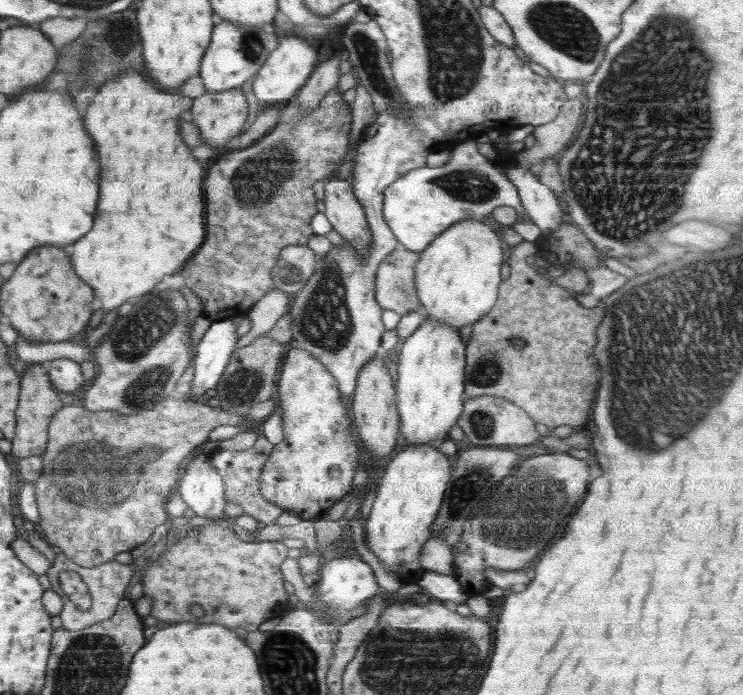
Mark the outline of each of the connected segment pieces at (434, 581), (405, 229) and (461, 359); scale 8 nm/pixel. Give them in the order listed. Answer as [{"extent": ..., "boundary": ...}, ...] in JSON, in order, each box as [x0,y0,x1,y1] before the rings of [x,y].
[{"extent":[418,572,470,603],"boundary":[[[426,572],[418,584],[428,596],[439,602],[466,603],[470,598],[452,575]]]},{"extent":[383,139,525,253],"boundary":[[[474,139],[465,142],[459,142],[458,144],[452,146],[452,155],[450,155],[448,163],[436,168],[424,165],[423,167],[408,171],[406,175],[402,175],[400,179],[396,179],[396,181],[392,182],[391,185],[388,185],[388,187],[384,189],[383,217],[398,243],[402,243],[403,246],[408,250],[420,253],[442,232],[445,232],[448,228],[450,228],[450,226],[452,226],[452,224],[456,224],[456,222],[460,222],[460,220],[478,220],[478,222],[492,223],[494,224],[492,228],[494,228],[494,230],[499,230],[500,227],[495,225],[494,220],[491,218],[491,214],[494,208],[498,208],[500,206],[508,205],[514,207],[518,217],[522,217],[525,212],[525,208],[522,206],[516,185],[512,184],[512,181],[507,179],[507,176],[505,175],[504,169],[501,165],[494,164],[492,159],[488,159],[487,156],[484,156],[482,153],[480,153],[478,145],[480,145],[480,143],[476,142]]]},{"extent":[396,320,466,446],"boundary":[[[425,320],[402,344],[398,358],[396,380],[396,408],[400,416],[399,435],[409,446],[438,446],[449,440],[450,428],[456,424],[464,404],[464,369],[466,344],[460,338],[460,330]]]}]

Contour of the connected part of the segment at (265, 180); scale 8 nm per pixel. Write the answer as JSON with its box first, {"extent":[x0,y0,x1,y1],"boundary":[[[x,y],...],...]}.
{"extent":[182,87,352,321],"boundary":[[[337,87],[330,90],[324,98],[318,103],[318,108],[314,109],[312,113],[308,115],[302,115],[297,113],[294,117],[290,118],[288,122],[278,122],[277,125],[264,135],[259,138],[252,146],[243,149],[229,150],[224,155],[220,155],[213,159],[212,168],[208,172],[206,182],[204,182],[204,196],[206,196],[206,236],[208,236],[208,246],[206,246],[206,236],[204,236],[204,244],[198,248],[196,256],[188,260],[186,268],[182,270],[182,278],[186,282],[186,288],[190,288],[198,300],[202,302],[202,312],[206,318],[211,321],[220,321],[223,319],[231,319],[232,317],[242,317],[248,314],[249,310],[262,298],[266,296],[270,290],[274,290],[276,285],[272,281],[271,270],[274,268],[274,264],[280,256],[280,250],[292,245],[304,246],[308,240],[314,235],[311,228],[312,217],[317,213],[316,209],[316,197],[314,197],[314,190],[312,186],[316,182],[326,181],[330,176],[338,173],[338,168],[342,166],[344,157],[348,152],[349,148],[349,132],[350,126],[352,125],[351,115],[351,103],[345,102],[343,93],[338,90]]]}

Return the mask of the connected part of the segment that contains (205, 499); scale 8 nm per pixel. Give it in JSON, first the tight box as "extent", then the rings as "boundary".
{"extent":[177,454,225,522],"boundary":[[[206,454],[184,468],[177,489],[181,500],[196,516],[218,522],[225,519],[225,485],[208,463]]]}

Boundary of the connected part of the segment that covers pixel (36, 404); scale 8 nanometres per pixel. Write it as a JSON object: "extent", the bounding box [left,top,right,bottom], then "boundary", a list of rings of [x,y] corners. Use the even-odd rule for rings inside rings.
{"extent":[11,363,64,459],"boundary":[[[32,363],[26,365],[26,369],[21,373],[18,406],[15,410],[15,436],[12,442],[11,455],[19,459],[27,458],[30,455],[40,455],[46,451],[48,445],[48,427],[52,420],[52,415],[56,414],[64,404],[60,401],[60,396],[54,390],[46,368],[42,363]]]}

